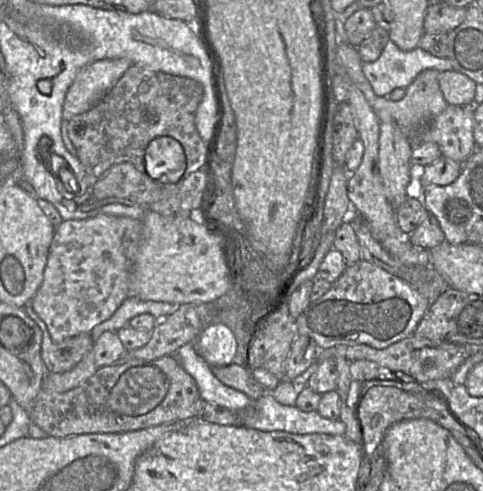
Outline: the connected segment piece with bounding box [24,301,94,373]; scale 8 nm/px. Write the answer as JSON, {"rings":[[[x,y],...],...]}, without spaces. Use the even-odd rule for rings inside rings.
{"rings":[[[30,301],[28,304],[25,304],[24,308],[29,317],[41,330],[41,358],[47,373],[70,371],[92,350],[94,341],[89,332],[82,332],[56,343],[49,335],[45,323],[30,307]]]}

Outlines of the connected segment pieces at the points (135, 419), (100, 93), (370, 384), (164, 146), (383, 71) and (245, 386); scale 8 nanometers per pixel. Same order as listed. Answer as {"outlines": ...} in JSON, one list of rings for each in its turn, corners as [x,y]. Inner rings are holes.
{"outlines":[[[[173,355],[149,361],[123,356],[115,364],[98,368],[89,379],[67,392],[42,388],[30,408],[30,421],[49,436],[59,438],[90,433],[130,432],[164,423],[198,420],[200,399],[196,381]]],[[[122,58],[99,60],[83,66],[66,93],[62,120],[68,123],[73,117],[90,110],[132,65],[130,60]]],[[[366,380],[360,386],[360,403],[357,415],[364,432],[364,456],[361,455],[360,474],[371,471],[371,459],[381,445],[385,433],[393,424],[411,419],[429,419],[449,431],[467,434],[467,427],[449,409],[444,394],[438,389],[410,392],[393,387],[380,387],[383,380]]],[[[168,136],[154,138],[144,154],[145,172],[162,183],[178,182],[186,169],[186,157],[180,143]]],[[[392,41],[376,61],[363,64],[363,73],[373,91],[385,98],[395,89],[407,89],[426,70],[455,71],[448,59],[434,57],[419,47],[402,51]]],[[[230,364],[212,367],[213,374],[225,385],[241,391],[253,399],[264,396],[269,391],[252,375],[245,365]]]]}

